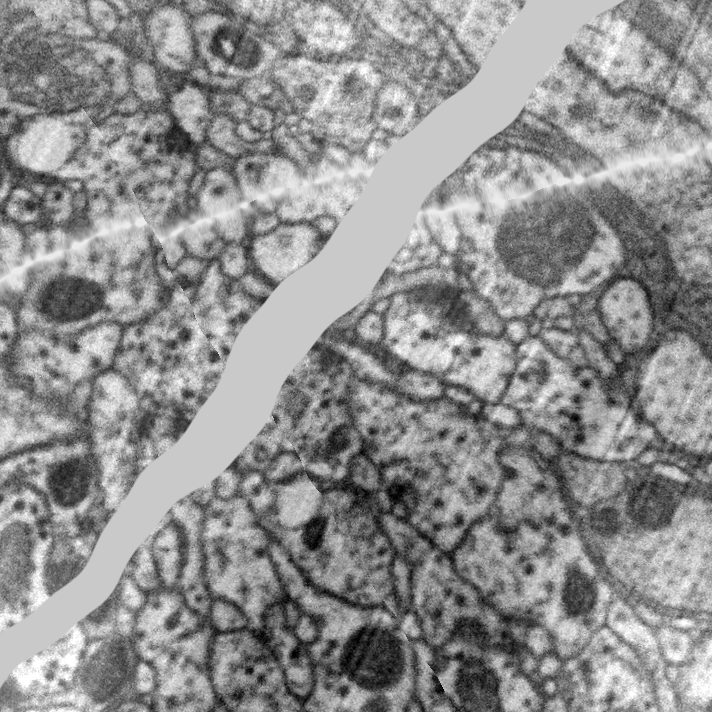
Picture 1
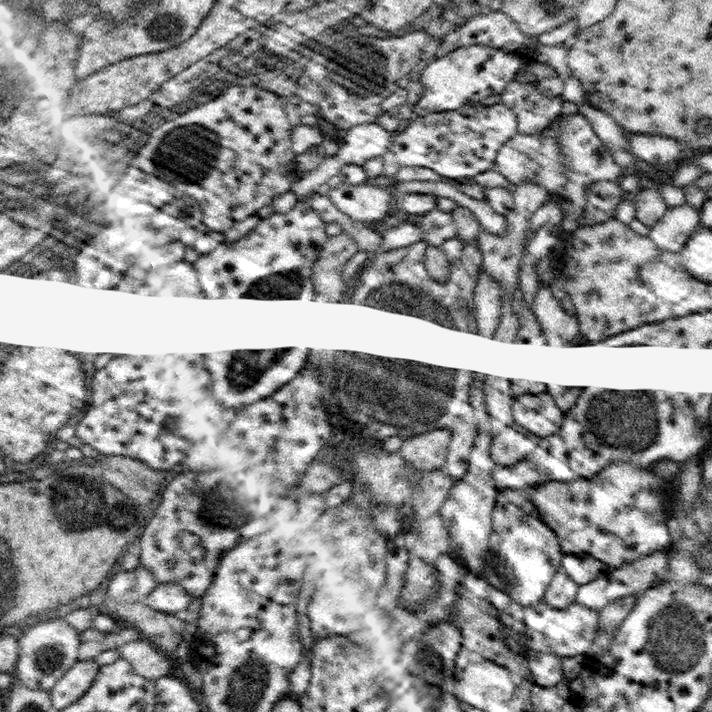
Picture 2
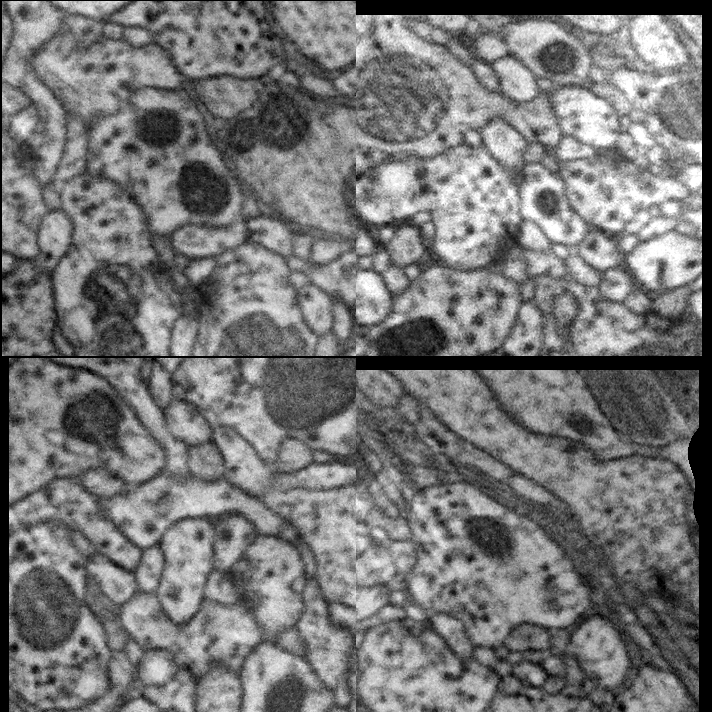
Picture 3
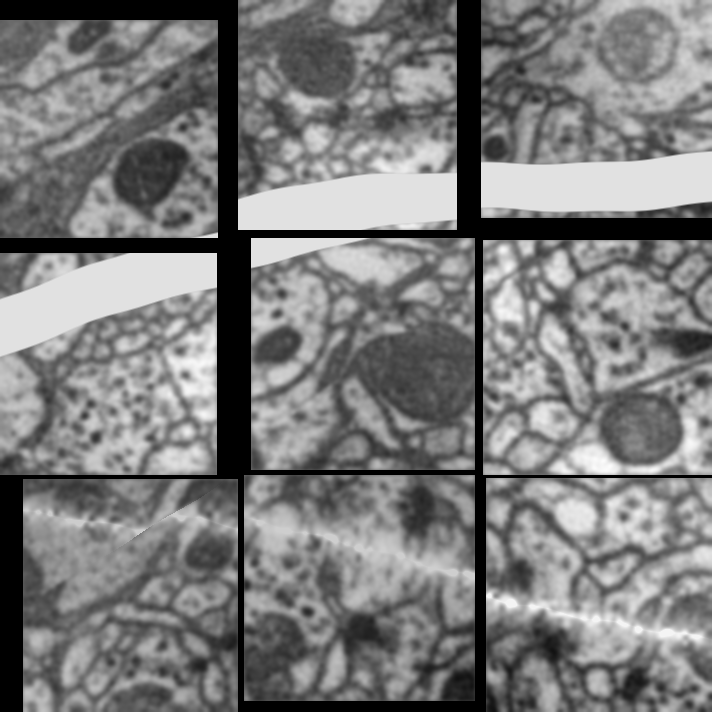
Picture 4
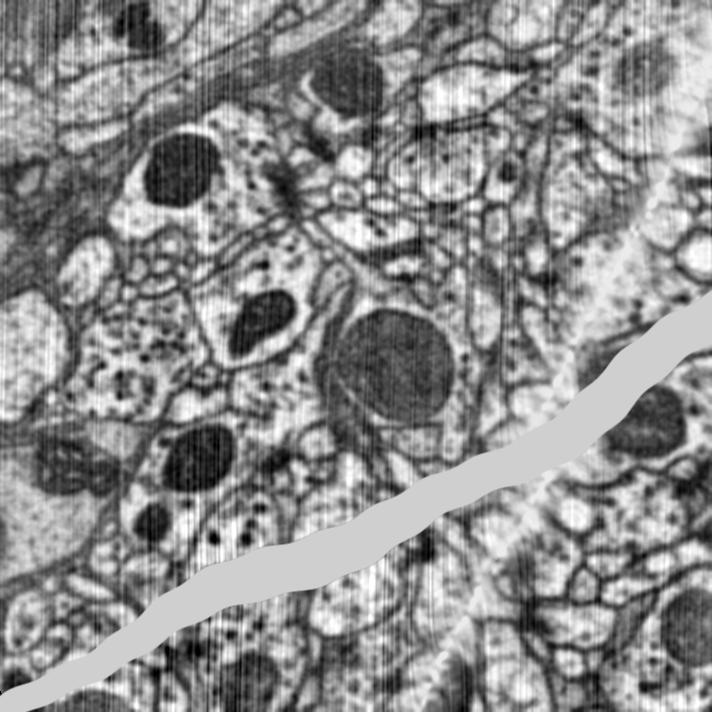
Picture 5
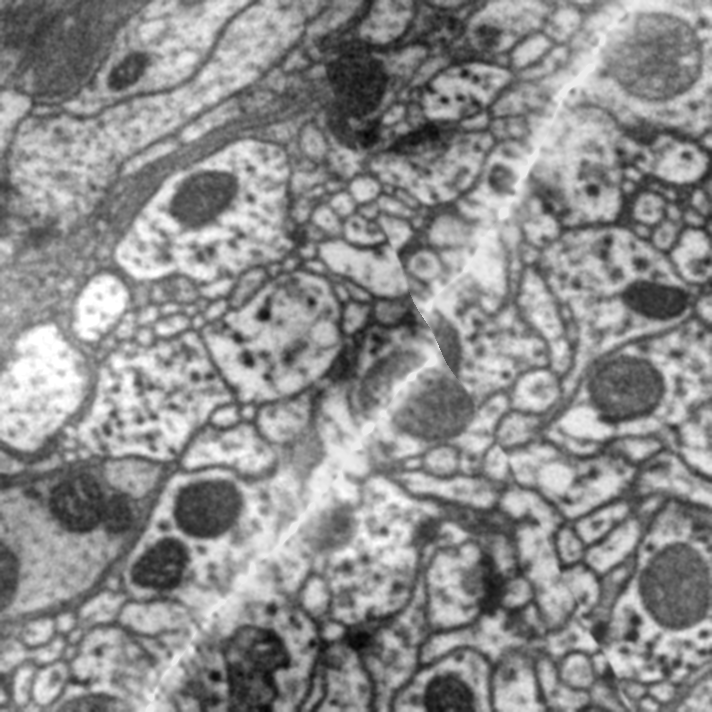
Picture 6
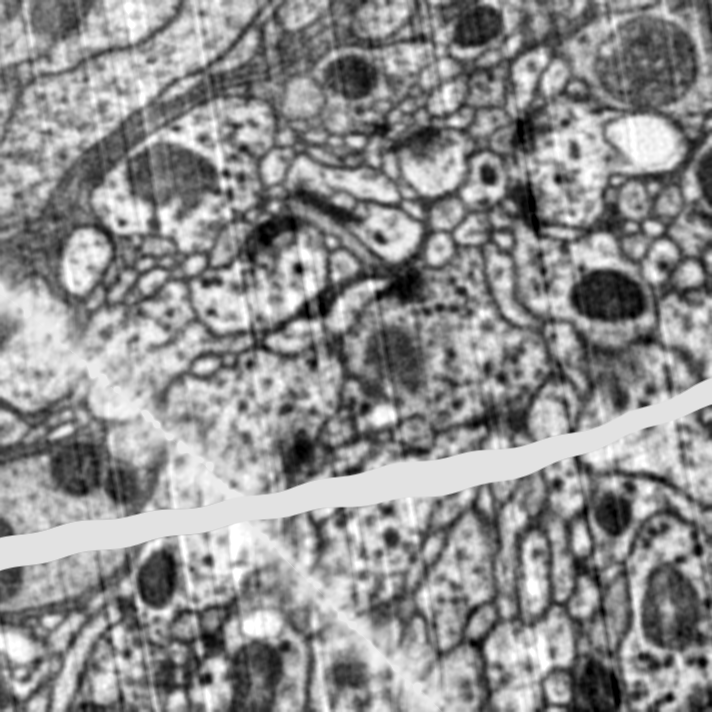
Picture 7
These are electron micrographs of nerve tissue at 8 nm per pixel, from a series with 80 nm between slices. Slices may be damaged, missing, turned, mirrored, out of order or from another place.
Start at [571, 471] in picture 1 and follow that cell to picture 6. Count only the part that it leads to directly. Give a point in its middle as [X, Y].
[136, 478]

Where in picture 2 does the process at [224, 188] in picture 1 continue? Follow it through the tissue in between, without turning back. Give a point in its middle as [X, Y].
[533, 158]

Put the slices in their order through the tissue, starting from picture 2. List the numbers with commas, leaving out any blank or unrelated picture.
2, 5, 4, 6, 3, 7, 1

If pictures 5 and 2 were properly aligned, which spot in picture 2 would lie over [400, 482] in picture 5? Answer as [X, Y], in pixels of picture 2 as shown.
[407, 493]

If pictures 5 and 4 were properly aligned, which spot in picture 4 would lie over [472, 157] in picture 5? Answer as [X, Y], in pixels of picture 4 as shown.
[440, 142]

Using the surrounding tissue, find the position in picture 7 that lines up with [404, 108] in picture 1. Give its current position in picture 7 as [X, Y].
[295, 96]

